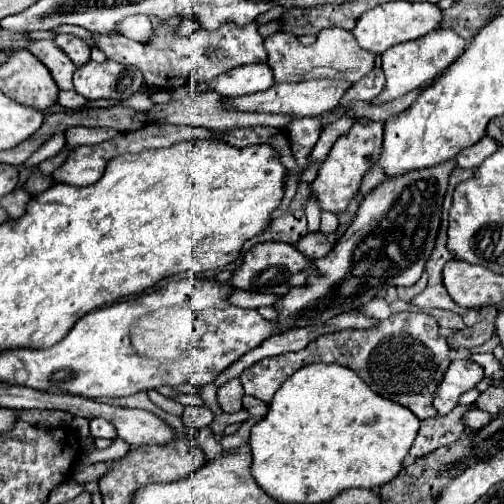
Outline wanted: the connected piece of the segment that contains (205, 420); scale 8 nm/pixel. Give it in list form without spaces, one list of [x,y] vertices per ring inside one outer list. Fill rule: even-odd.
[[[188,406],[182,414],[182,420],[188,426],[202,428],[202,426],[210,426],[210,422],[214,420],[214,414],[206,406]]]

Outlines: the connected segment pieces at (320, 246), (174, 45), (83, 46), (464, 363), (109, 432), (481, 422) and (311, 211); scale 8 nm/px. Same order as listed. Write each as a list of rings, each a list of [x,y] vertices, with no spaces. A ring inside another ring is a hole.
[[[316,232],[316,234],[306,234],[300,242],[296,242],[296,248],[306,256],[306,258],[322,258],[324,254],[328,254],[332,250],[332,242],[328,240],[328,236]]]
[[[254,22],[246,26],[232,26],[226,24],[220,30],[196,30],[188,38],[174,36],[172,26],[158,26],[152,34],[152,38],[146,44],[134,42],[126,36],[100,36],[94,34],[94,40],[98,42],[98,48],[110,58],[120,64],[136,66],[146,84],[154,88],[168,88],[168,80],[184,80],[184,82],[210,82],[222,72],[228,72],[242,64],[252,62],[266,62],[266,48],[264,38],[258,34],[258,26]]]
[[[58,34],[54,38],[54,44],[60,50],[64,50],[76,66],[82,66],[90,60],[90,46],[82,38],[76,38],[76,36],[70,36],[70,34]]]
[[[454,360],[444,374],[444,380],[434,396],[434,408],[438,414],[448,414],[458,406],[460,396],[474,388],[484,378],[484,368],[470,360]]]
[[[92,418],[90,420],[90,434],[94,438],[110,438],[112,440],[112,438],[116,438],[116,428],[104,418]]]
[[[478,408],[470,410],[470,412],[464,416],[466,426],[486,426],[490,420],[492,420],[492,416],[490,416],[488,412],[484,412],[484,410],[478,410]]]
[[[310,196],[310,200],[306,202],[306,220],[308,220],[308,230],[316,232],[320,226],[320,208],[316,204],[316,200]]]

